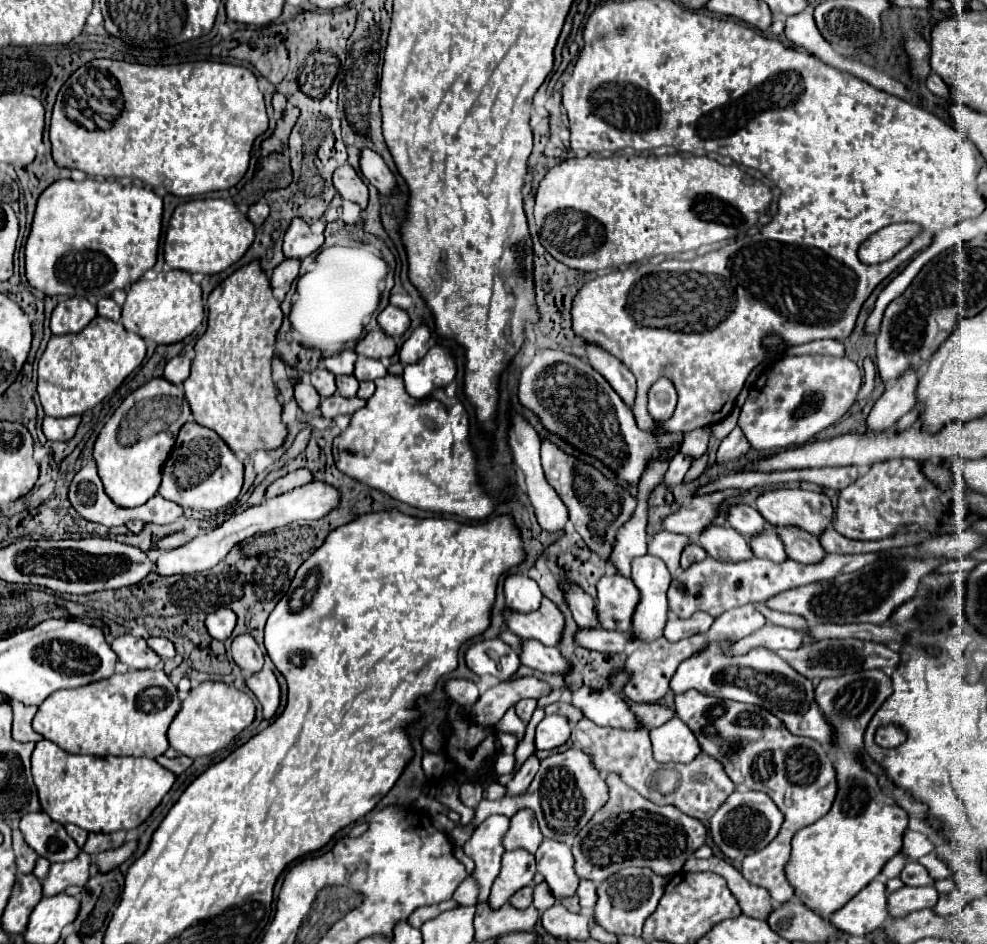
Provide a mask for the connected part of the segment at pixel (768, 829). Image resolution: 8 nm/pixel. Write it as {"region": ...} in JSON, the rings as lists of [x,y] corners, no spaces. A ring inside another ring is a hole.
{"region":[[[735,791],[717,809],[709,821],[709,831],[715,845],[727,859],[743,859],[749,853],[765,849],[781,831],[785,817],[779,807],[761,791]]]}

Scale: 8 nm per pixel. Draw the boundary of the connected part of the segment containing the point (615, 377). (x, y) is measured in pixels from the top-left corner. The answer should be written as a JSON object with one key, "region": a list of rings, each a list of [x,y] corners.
{"region":[[[587,345],[587,359],[599,373],[603,373],[603,377],[623,397],[625,405],[633,407],[635,405],[635,389],[637,389],[633,373],[629,373],[625,369],[625,365],[621,365],[621,361],[617,361],[615,357],[609,357],[609,353],[605,353],[603,349],[597,349],[595,345]]]}

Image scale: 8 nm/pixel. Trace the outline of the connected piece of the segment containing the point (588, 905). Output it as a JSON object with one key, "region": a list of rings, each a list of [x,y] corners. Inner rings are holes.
{"region":[[[581,879],[579,889],[577,889],[577,897],[579,897],[579,903],[581,903],[583,909],[593,909],[595,903],[597,903],[597,887],[595,887],[595,883]]]}

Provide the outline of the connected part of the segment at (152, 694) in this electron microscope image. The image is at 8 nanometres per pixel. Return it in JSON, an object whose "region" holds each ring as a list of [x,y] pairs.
{"region":[[[117,661],[115,672],[109,679],[49,695],[39,705],[33,729],[67,753],[75,755],[145,756],[155,759],[169,747],[167,727],[179,707],[181,701],[177,699],[177,689],[163,671],[133,671]]]}

